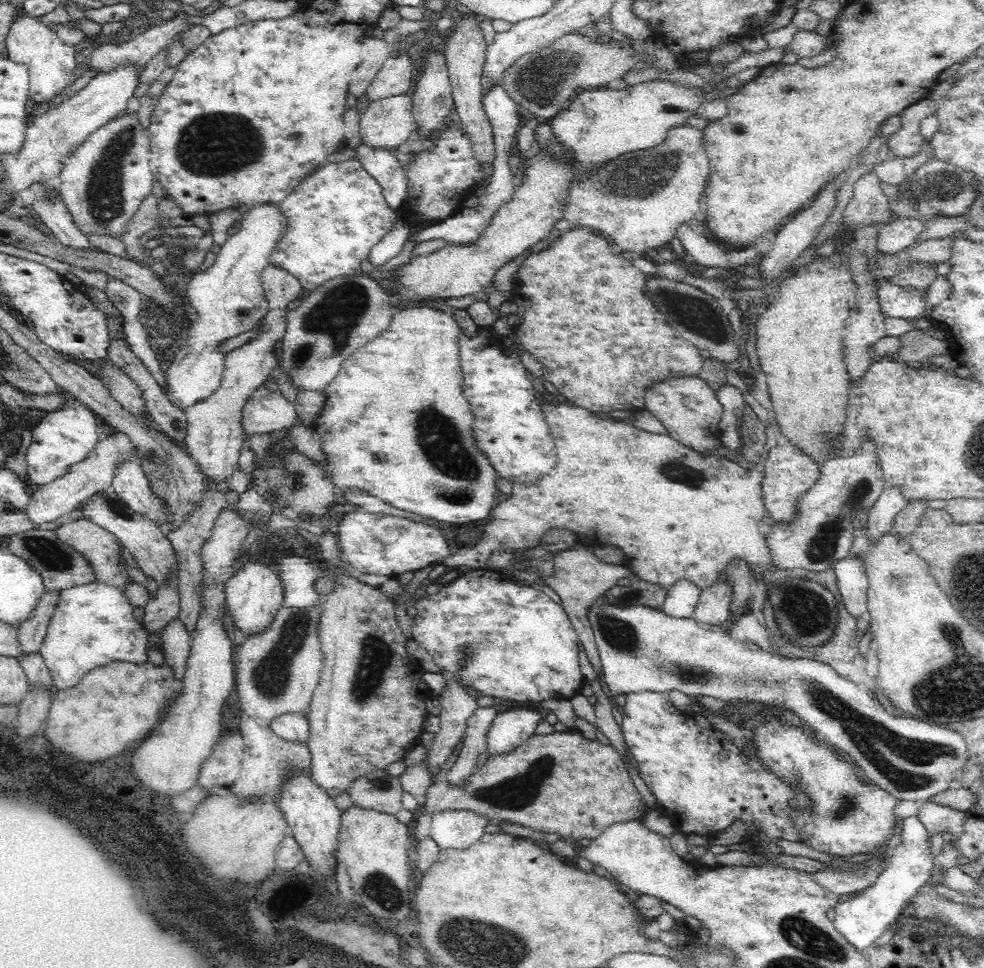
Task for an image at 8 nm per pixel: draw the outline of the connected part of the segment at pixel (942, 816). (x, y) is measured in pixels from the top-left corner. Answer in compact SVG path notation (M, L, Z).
M933 804L919 805L918 809L917 817L928 829L930 836L946 831L952 833L954 837L958 837L962 832L962 824L968 818L968 814L964 811L940 808Z

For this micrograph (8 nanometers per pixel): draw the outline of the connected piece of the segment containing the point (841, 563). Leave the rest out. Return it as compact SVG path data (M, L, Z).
M847 557L832 563L835 574L835 585L839 594L839 602L845 613L852 620L867 617L866 587L867 580L857 560Z

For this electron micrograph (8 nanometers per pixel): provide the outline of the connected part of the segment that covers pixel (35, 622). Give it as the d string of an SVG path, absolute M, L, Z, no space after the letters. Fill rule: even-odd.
M60 589L44 590L36 601L35 607L19 624L18 640L22 651L38 651L49 622L60 600Z

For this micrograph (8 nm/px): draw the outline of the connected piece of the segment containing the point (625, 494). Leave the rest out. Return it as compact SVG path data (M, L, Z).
M569 403L557 406L543 404L542 408L557 447L559 462L556 470L552 470L548 478L540 480L538 486L526 488L516 484L512 488L512 496L501 502L491 513L490 524L488 528L485 526L482 540L472 549L458 551L440 560L439 565L455 569L482 569L487 563L489 554L499 546L526 548L528 557L544 558L546 552L539 545L539 540L552 526L568 526L572 532L580 532L577 538L589 536L591 539L592 536L592 540L596 540L590 542L589 538L583 538L579 543L586 542L592 546L612 545L619 548L624 556L622 565L627 567L630 576L644 582L662 584L667 590L682 578L688 578L702 590L723 576L724 563L730 557L744 557L749 566L763 576L764 582L768 585L768 600L772 594L772 602L780 604L780 608L774 610L774 614L776 620L780 620L778 624L782 626L782 630L802 646L818 644L816 646L818 648L824 645L836 624L836 609L832 595L818 584L798 578L780 583L779 578L773 581L764 577L764 573L774 570L767 568L767 550L757 526L765 513L761 504L760 481L763 475L760 472L744 474L744 470L740 470L736 462L730 461L727 457L721 458L719 455L700 459L696 453L684 451L668 435L645 432L635 428L629 421L598 417L596 413Z

